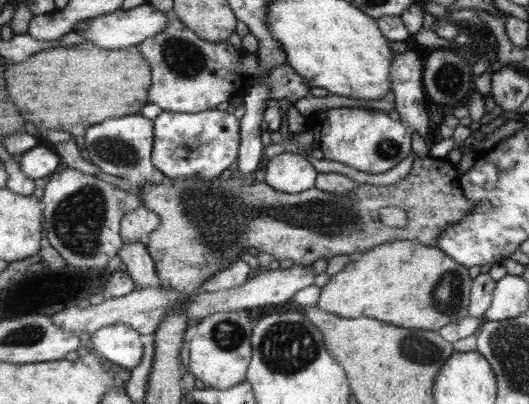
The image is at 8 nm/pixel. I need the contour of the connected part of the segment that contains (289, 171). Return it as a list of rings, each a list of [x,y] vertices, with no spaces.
[[[284,151],[266,164],[265,181],[283,193],[296,194],[313,189],[319,172],[296,151]]]

